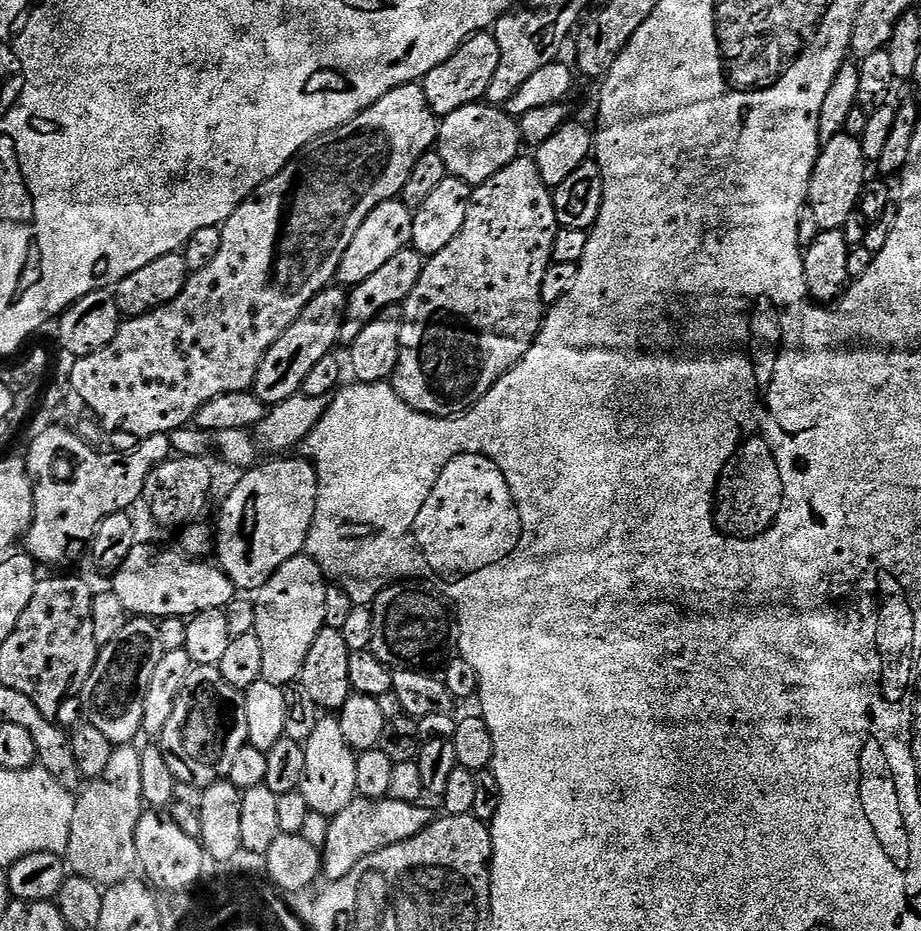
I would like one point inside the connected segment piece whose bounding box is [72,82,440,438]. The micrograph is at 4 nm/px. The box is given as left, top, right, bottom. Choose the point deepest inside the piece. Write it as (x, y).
(283, 245)

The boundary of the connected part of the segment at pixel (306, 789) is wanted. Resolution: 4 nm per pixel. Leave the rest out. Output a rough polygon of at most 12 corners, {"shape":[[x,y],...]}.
{"shape":[[321,715],[303,741],[299,791],[337,816],[358,796],[357,753],[339,719]]}

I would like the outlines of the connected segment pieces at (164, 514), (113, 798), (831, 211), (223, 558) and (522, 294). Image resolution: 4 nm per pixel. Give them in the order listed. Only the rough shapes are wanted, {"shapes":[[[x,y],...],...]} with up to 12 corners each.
{"shapes":[[[173,454],[142,497],[164,528],[195,524],[212,496],[203,456]],[[140,753],[76,800],[66,863],[101,886],[138,868]],[[860,137],[823,141],[808,191],[817,229],[843,229],[870,179]],[[311,460],[247,469],[214,523],[214,556],[259,590],[305,551]],[[535,159],[473,187],[402,305],[390,383],[474,407],[544,324],[561,229]]]}

